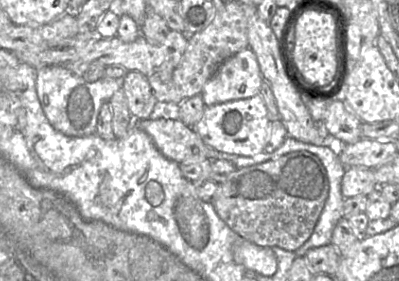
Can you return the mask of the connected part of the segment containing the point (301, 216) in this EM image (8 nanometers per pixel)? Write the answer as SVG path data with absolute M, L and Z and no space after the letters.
M296 151L238 168L227 181L218 184L212 205L241 238L262 247L295 252L313 233L328 193L329 181L320 159L308 151Z

